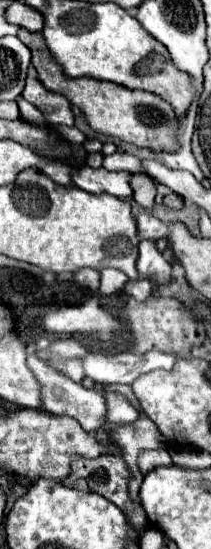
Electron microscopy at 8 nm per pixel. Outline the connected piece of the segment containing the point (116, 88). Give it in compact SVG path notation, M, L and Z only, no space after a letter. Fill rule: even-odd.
M21 27L17 37L31 49L31 55L33 55L31 63L39 73L39 81L49 91L61 93L73 105L77 105L83 111L91 129L109 137L117 137L125 143L133 143L137 147L153 149L153 151L175 151L175 147L179 147L175 137L179 123L175 119L173 107L167 101L147 91L133 91L133 89L127 89L115 83L97 81L97 79L65 79L65 73L61 71L61 67L53 63L53 55L49 53L43 33L31 33Z

